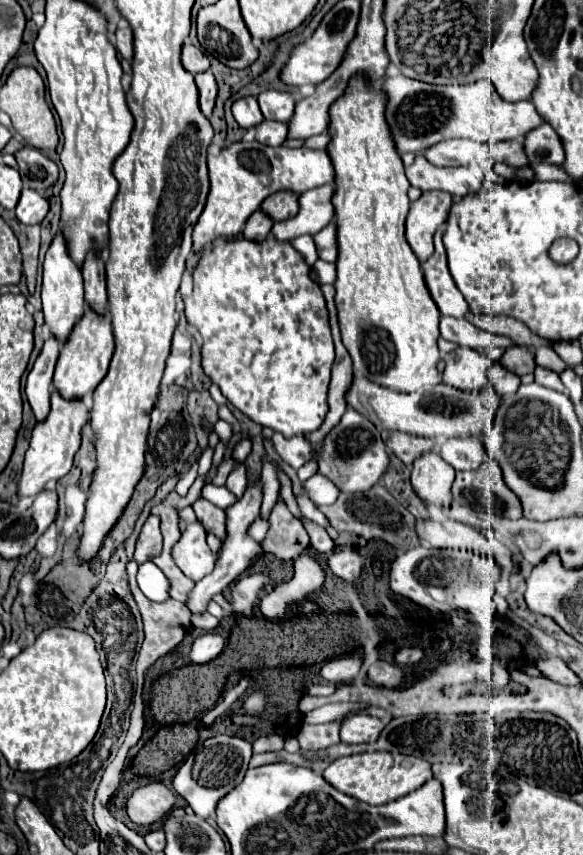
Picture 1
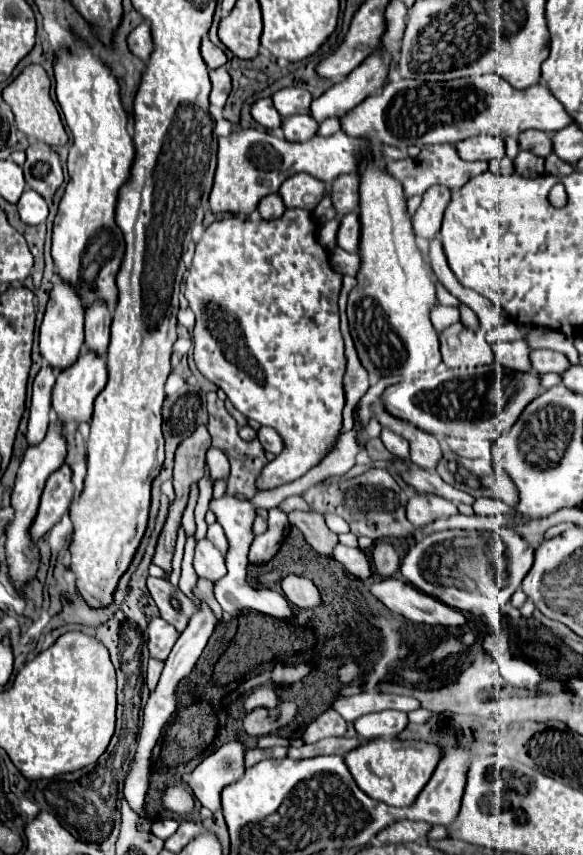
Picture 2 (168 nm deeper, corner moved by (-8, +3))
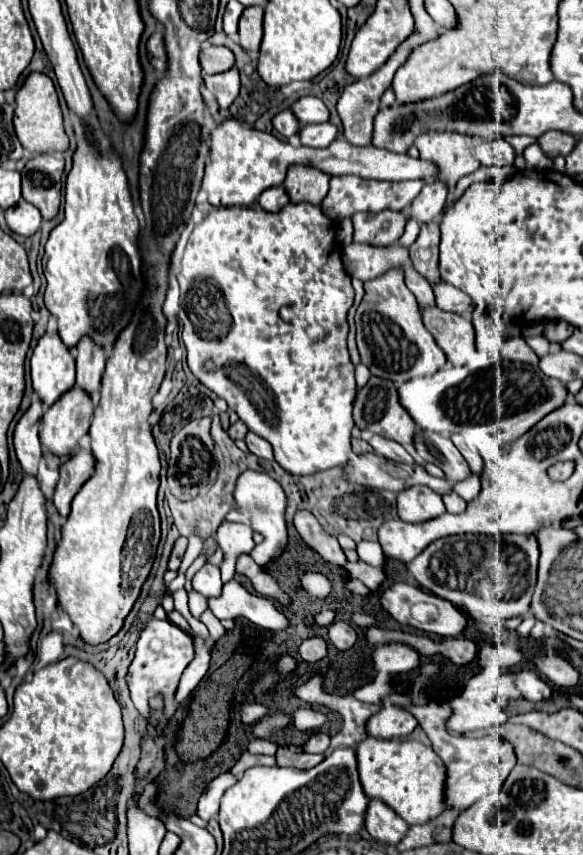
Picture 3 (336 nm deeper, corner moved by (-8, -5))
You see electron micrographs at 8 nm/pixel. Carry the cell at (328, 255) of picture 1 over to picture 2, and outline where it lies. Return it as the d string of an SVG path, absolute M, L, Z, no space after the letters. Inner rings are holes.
M348 213L340 221L338 229L338 245L346 251L358 251L360 247L360 215Z

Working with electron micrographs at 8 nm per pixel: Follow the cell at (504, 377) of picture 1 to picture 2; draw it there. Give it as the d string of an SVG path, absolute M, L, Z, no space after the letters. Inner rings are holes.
M518 339L518 341L500 341L492 345L496 359L510 369L518 369L518 371L530 371L530 347L526 343L526 339Z

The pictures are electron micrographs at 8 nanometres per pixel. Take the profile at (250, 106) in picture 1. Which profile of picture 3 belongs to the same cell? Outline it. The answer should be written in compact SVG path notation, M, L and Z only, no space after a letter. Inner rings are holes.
M290 109L280 111L278 115L274 115L274 117L272 117L272 125L274 125L274 129L276 129L280 135L284 135L284 137L296 135L298 129L300 129L300 123L296 121L296 117L292 115Z

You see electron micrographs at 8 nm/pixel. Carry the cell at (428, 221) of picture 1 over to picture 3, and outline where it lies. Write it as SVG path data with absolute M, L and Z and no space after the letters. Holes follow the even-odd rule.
M434 183L426 185L426 189L422 189L422 193L414 199L410 215L420 225L438 221L444 211L444 205L446 205L446 195L448 195L446 185L434 185Z

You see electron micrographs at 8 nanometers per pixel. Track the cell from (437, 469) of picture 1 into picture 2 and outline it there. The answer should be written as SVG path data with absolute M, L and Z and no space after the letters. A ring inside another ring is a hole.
M378 399L376 403L372 403L372 413L378 419L378 423L382 427L392 429L394 433L402 435L408 443L410 443L410 459L422 467L422 469L436 469L440 457L442 457L442 447L440 443L434 439L434 435L408 425L408 421L398 421L394 419L390 413L386 413L382 401Z

